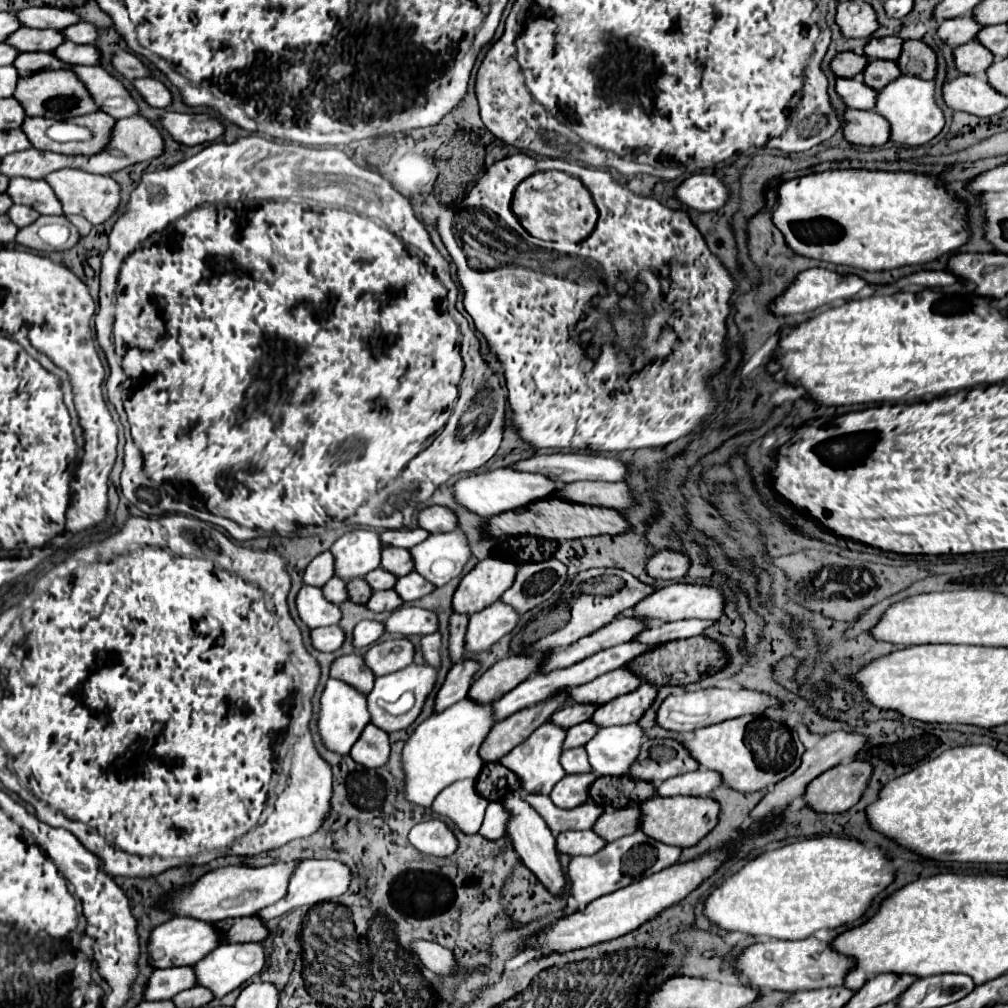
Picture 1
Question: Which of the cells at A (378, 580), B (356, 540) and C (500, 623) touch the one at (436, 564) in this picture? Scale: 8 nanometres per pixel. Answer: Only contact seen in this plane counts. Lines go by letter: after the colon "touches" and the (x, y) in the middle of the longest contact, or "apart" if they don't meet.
A: apart
B: apart
C: apart

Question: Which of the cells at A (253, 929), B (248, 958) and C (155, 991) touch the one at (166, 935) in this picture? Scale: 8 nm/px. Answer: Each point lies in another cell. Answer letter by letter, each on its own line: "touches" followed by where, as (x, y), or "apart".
A: touches (216, 932)
B: touches (206, 953)
C: touches (174, 966)

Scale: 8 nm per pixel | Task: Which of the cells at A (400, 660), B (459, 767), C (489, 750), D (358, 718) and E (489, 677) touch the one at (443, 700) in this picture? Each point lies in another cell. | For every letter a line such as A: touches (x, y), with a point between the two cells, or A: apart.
A: apart
B: touches (451, 705)
C: apart
D: apart
E: touches (469, 687)

